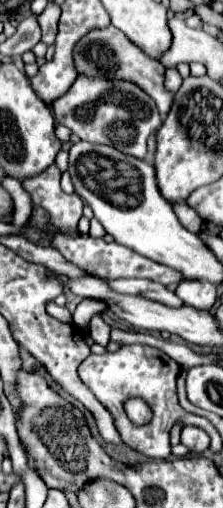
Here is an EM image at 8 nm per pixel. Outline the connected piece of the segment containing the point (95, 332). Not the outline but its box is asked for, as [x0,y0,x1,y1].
[89,316,109,348]

